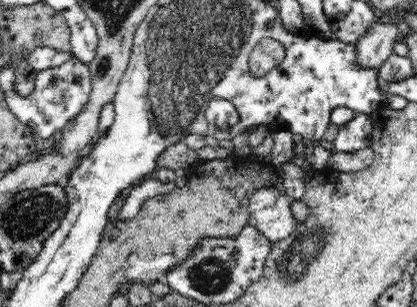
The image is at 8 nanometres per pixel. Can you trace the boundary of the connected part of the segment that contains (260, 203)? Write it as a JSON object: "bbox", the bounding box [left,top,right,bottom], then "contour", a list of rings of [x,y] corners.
{"bbox":[249,189,298,243],"contour":[[[268,189],[255,191],[249,202],[249,224],[257,227],[272,243],[286,239],[298,226],[291,204],[286,194],[268,203]]]}

